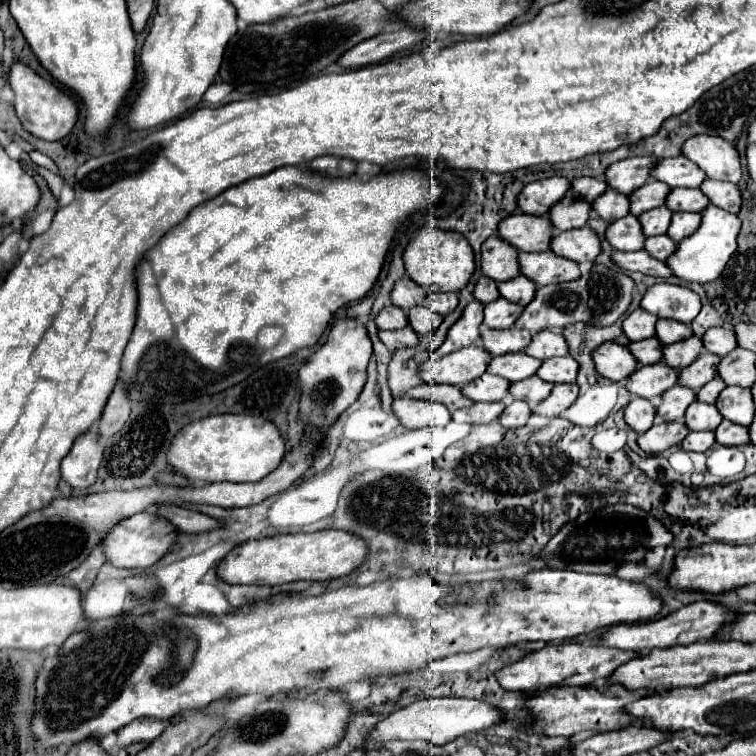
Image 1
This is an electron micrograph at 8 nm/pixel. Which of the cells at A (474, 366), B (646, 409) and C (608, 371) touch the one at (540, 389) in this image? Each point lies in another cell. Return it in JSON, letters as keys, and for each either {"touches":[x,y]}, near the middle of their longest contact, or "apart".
{"A":"apart","B":"apart","C":"apart"}

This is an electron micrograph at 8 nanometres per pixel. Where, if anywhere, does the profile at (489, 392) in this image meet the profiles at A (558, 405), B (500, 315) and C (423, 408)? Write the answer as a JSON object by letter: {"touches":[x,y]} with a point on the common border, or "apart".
{"A":"apart","B":"apart","C":"apart"}

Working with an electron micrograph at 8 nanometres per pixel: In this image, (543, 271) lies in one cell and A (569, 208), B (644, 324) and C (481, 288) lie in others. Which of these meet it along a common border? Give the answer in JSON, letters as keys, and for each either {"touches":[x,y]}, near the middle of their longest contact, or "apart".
{"A":"apart","B":"apart","C":"apart"}

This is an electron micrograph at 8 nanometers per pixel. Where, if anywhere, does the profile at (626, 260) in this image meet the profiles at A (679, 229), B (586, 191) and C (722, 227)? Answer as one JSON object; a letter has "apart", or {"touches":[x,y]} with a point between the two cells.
{"A":"apart","B":"apart","C":{"touches":[671,269]}}

